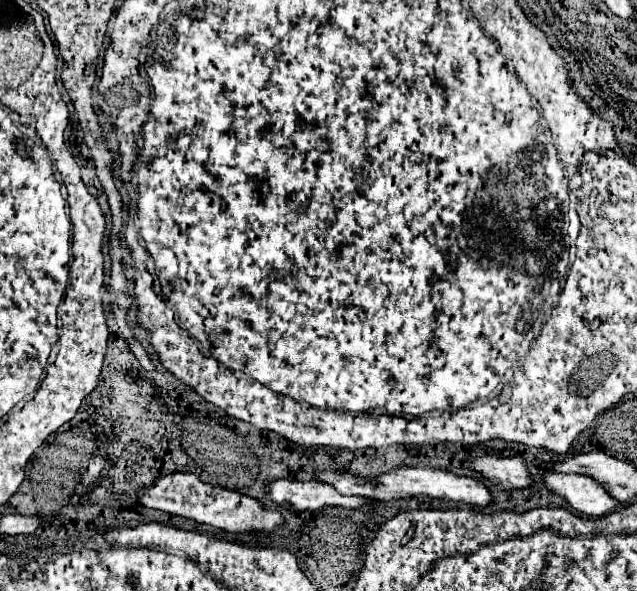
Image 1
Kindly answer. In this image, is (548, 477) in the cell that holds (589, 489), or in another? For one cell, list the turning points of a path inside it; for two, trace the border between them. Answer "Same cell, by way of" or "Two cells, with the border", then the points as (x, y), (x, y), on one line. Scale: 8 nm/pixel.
Same cell, by way of (572, 493)

